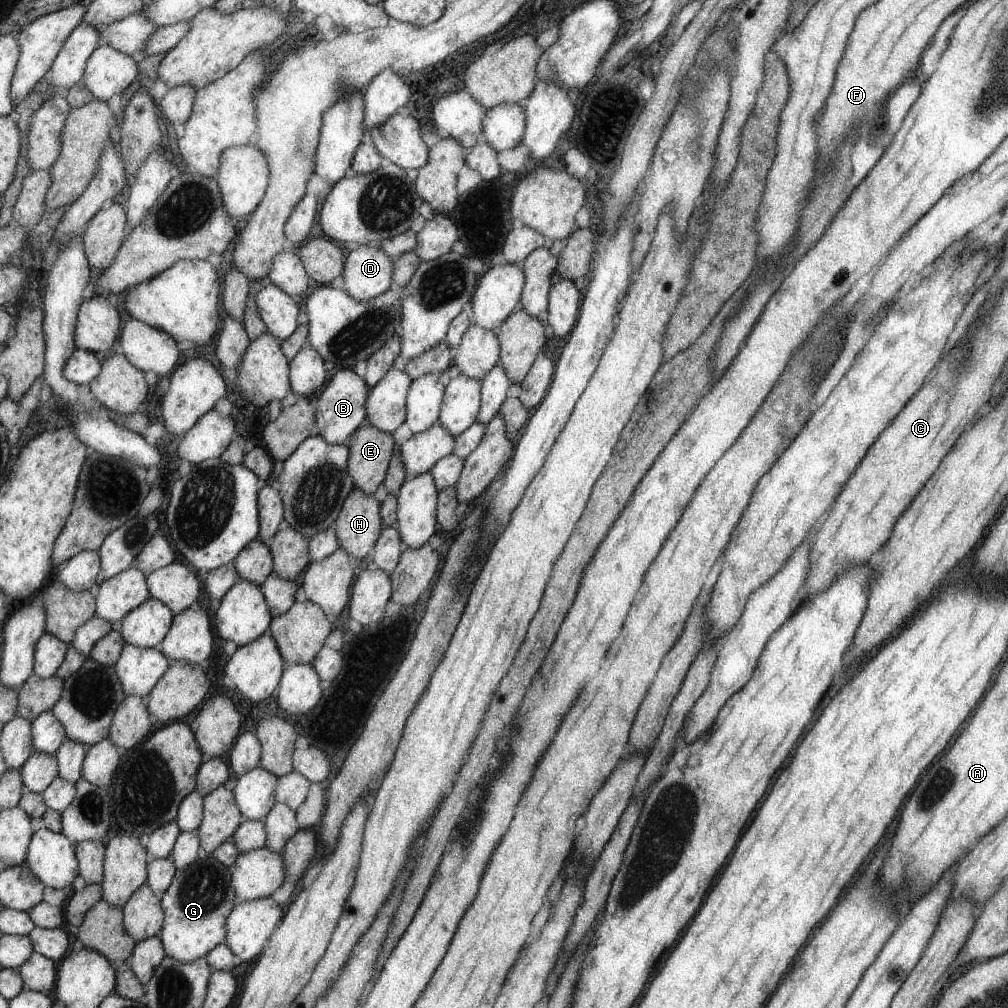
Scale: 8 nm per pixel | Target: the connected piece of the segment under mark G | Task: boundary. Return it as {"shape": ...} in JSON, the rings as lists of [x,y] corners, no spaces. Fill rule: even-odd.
{"shape":[[[208,854],[192,861],[183,869],[176,869],[172,884],[161,895],[165,911],[164,928],[159,937],[166,954],[180,962],[192,962],[206,957],[228,937],[226,919],[237,904],[237,894],[231,883],[231,870]]]}

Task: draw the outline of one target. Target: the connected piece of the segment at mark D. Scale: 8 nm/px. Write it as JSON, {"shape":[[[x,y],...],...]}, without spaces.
{"shape":[[[376,244],[353,246],[343,279],[355,299],[376,298],[392,286],[393,259]]]}

